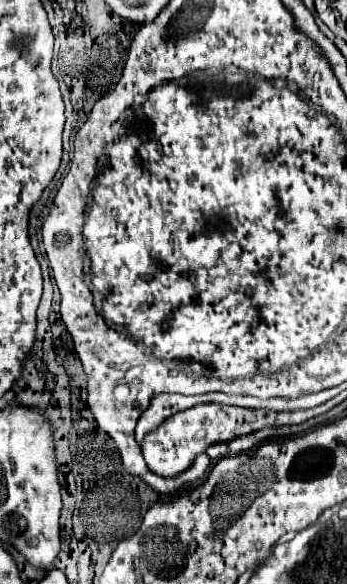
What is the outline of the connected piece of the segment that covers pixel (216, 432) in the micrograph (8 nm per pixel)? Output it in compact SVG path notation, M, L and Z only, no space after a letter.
M201 404L167 418L167 422L163 422L159 428L155 428L145 436L141 450L147 466L155 470L157 476L175 478L185 470L189 470L195 456L205 452L215 442L229 442L231 438L241 438L243 434L251 434L255 430L261 430L263 426L285 426L285 424L291 424L287 412L271 412L271 416L267 418L255 418L255 410L219 406L219 404Z

